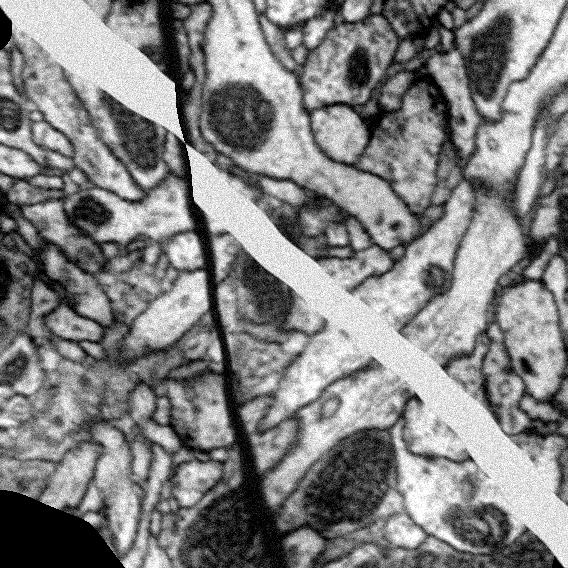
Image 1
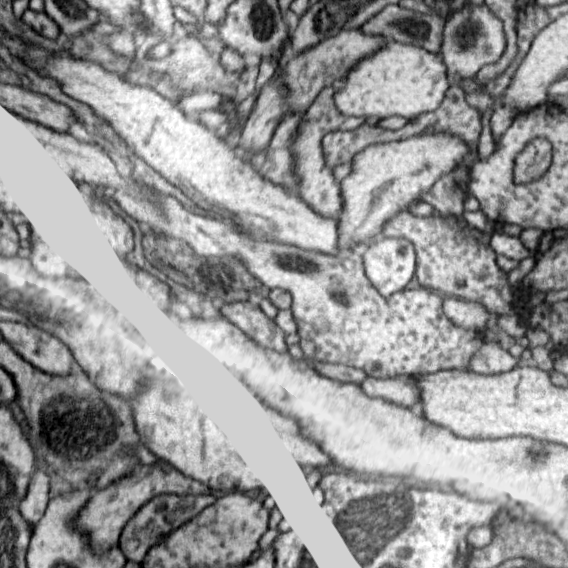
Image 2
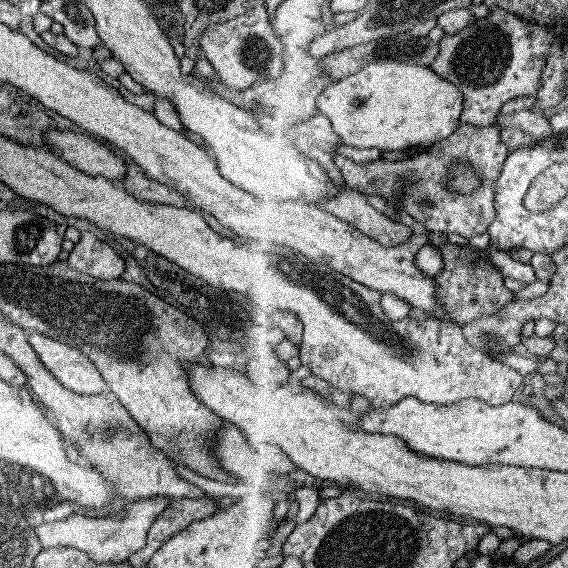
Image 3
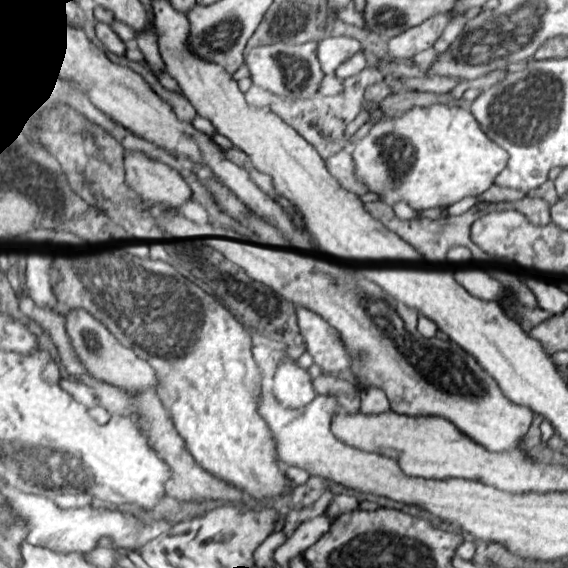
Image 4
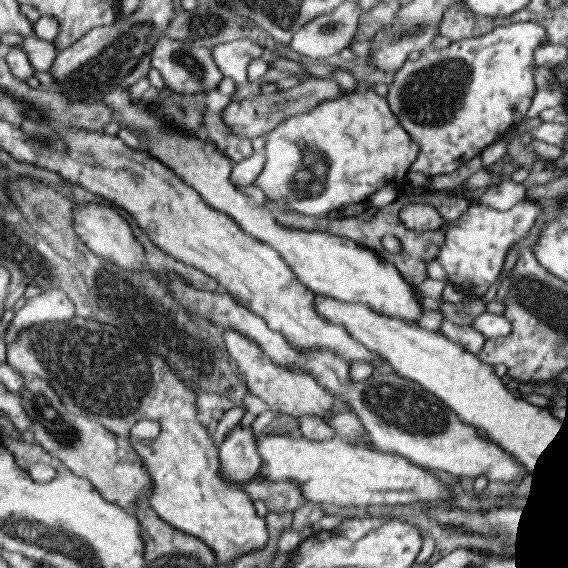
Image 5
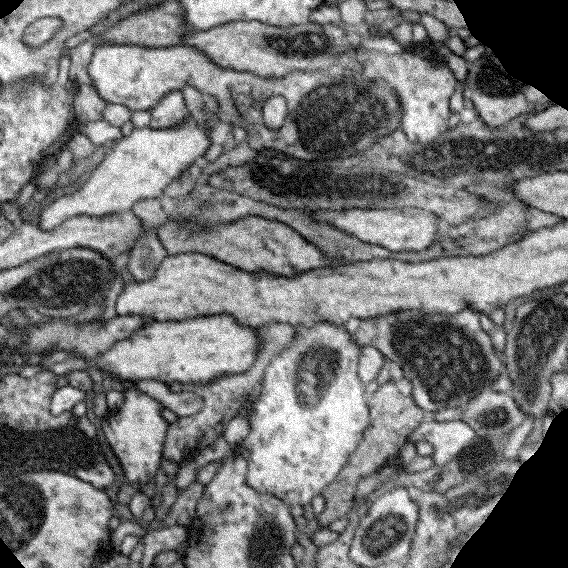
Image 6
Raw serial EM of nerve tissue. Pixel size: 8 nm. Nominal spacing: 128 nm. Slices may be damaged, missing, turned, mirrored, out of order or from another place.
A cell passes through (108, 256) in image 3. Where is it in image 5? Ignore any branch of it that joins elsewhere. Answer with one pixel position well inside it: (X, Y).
(50, 306)

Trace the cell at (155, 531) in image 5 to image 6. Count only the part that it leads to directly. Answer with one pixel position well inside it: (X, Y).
(165, 26)

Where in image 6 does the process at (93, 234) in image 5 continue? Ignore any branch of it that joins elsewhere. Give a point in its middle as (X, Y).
(412, 229)

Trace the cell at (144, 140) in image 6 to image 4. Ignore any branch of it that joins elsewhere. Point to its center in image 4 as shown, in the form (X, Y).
(427, 447)

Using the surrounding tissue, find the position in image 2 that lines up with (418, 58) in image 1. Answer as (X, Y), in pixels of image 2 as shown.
(483, 326)

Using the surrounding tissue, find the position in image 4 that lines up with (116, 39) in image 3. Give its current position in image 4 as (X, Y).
(176, 55)

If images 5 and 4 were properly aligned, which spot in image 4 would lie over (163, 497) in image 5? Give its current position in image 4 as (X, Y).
(209, 450)

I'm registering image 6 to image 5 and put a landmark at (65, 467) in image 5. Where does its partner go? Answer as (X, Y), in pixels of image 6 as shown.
(314, 21)

